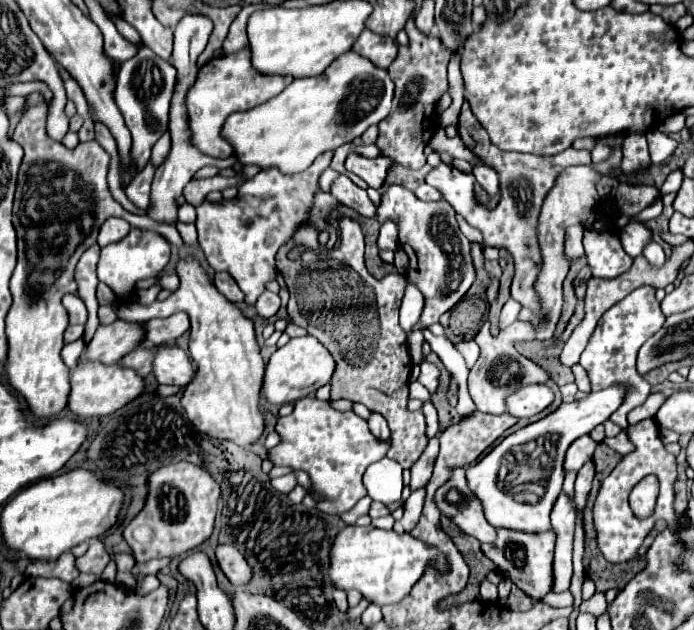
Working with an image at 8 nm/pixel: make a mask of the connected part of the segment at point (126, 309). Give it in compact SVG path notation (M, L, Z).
M194 259L180 261L176 271L180 277L180 287L166 301L156 300L146 307L132 301L118 303L114 305L116 315L124 321L148 321L169 317L173 309L186 311L192 323L188 349L192 361L196 363L196 373L194 379L182 389L180 403L188 419L202 433L216 439L230 439L240 447L248 447L250 443L258 441L264 429L264 419L258 407L264 361L256 343L254 325L234 303L216 291L206 271Z

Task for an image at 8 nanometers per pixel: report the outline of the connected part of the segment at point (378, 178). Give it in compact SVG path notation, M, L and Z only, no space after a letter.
M350 153L346 159L346 169L356 173L358 177L362 177L370 187L378 189L386 179L386 171L388 171L390 163L392 161L388 157L368 159L368 157L362 157L358 153Z

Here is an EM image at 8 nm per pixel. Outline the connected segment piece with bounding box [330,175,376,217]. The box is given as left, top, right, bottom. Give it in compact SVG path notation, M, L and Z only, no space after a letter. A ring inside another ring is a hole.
M340 175L336 179L330 193L336 195L336 199L340 199L340 203L344 203L346 207L358 211L360 215L376 217L376 205L370 201L366 189L360 189L358 185L354 185L346 175Z

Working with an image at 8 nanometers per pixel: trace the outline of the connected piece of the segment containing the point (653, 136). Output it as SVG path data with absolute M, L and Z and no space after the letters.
M658 129L648 131L646 139L648 139L648 145L650 145L650 159L652 159L652 163L666 161L676 149L676 141L670 135L666 135L666 133L658 131Z

